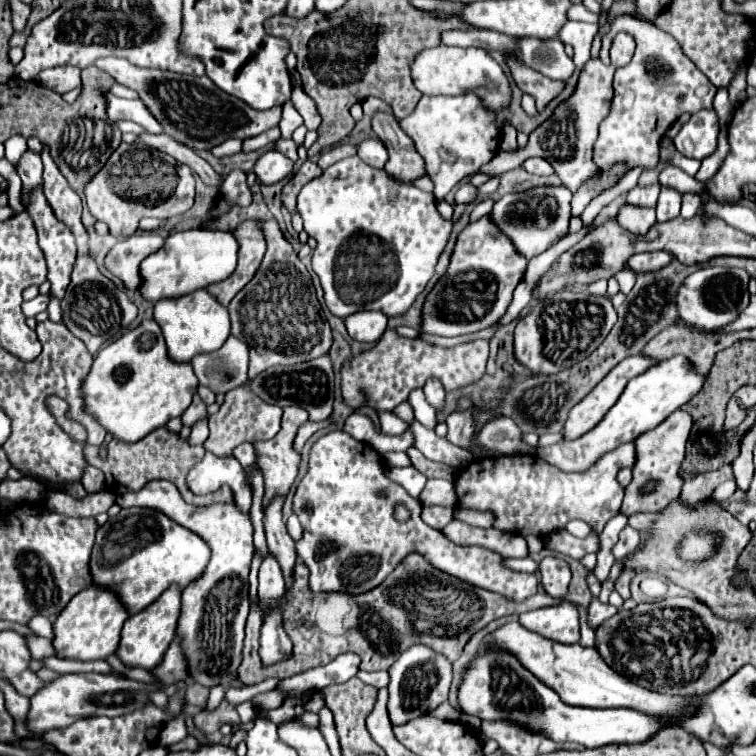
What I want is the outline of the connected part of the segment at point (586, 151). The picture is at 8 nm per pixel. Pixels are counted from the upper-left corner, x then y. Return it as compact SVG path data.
M588 60L586 68L580 72L576 92L554 110L552 118L548 118L542 126L538 126L530 134L528 146L518 148L516 152L498 152L486 166L480 168L480 172L490 174L490 176L500 176L508 170L518 168L530 156L542 156L542 158L550 160L556 176L572 192L584 180L594 178L598 174L598 168L592 162L592 146L594 146L594 140L598 136L600 122L610 114L610 108L612 108L612 98L614 98L612 74L614 74L614 68L604 66L600 60Z

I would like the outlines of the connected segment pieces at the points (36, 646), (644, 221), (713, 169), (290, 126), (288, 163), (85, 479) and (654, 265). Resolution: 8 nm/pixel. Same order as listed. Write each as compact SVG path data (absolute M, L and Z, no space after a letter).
M24 636L26 640L26 646L32 654L32 658L44 658L44 656L54 656L54 650L52 650L52 644L48 638L42 638L42 636Z
M624 202L616 214L616 222L618 224L626 224L626 228L632 234L644 234L654 222L654 208L642 208L642 206L632 206L628 202Z
M720 128L720 134L718 134L718 148L716 148L710 156L706 156L706 158L702 160L702 166L700 166L698 174L696 174L696 180L702 180L702 182L710 180L710 176L714 176L714 174L718 172L718 168L722 166L726 154L728 154L728 132Z
M292 102L284 104L284 116L280 120L280 130L282 130L282 138L292 138L292 132L302 124L302 116L296 112L296 108L292 106Z
M268 150L264 152L256 164L254 164L254 174L258 176L258 180L266 186L282 182L288 174L292 174L292 166L294 162L290 158L286 158L284 154L276 152L276 150Z
M94 466L86 468L86 472L84 472L84 476L82 476L80 482L82 482L82 486L84 486L86 492L98 492L98 490L104 488L104 476L102 476L102 472L100 472L98 468L94 468Z
M644 252L644 254L634 254L628 260L628 266L636 272L656 272L658 268L664 268L672 260L674 256L670 252Z

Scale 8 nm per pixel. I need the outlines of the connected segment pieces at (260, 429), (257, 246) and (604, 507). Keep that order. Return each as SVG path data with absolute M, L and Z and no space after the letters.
M234 388L226 392L226 400L216 414L210 416L210 436L204 442L204 448L214 452L216 456L230 456L234 446L242 442L254 440L270 440L280 430L280 416L282 408L276 404L266 404L248 388Z
M244 220L232 230L232 234L238 242L238 266L226 280L206 288L222 306L228 306L230 300L250 282L250 278L254 278L266 252L266 238L260 220Z
M622 444L620 448L602 456L586 472L562 472L536 454L498 456L472 460L456 474L454 486L458 506L492 512L494 528L520 534L546 538L554 530L564 530L572 518L584 520L596 534L602 534L606 522L620 512L624 488L616 480L616 474L624 466L634 466L634 444Z

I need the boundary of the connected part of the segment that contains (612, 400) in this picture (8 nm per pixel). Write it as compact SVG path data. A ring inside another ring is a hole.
M640 354L624 358L614 370L608 372L608 376L598 382L568 414L564 426L562 426L562 436L564 440L574 440L588 432L602 416L616 404L620 394L624 392L628 380L634 376L646 372L650 366L654 366L654 360L644 358Z

